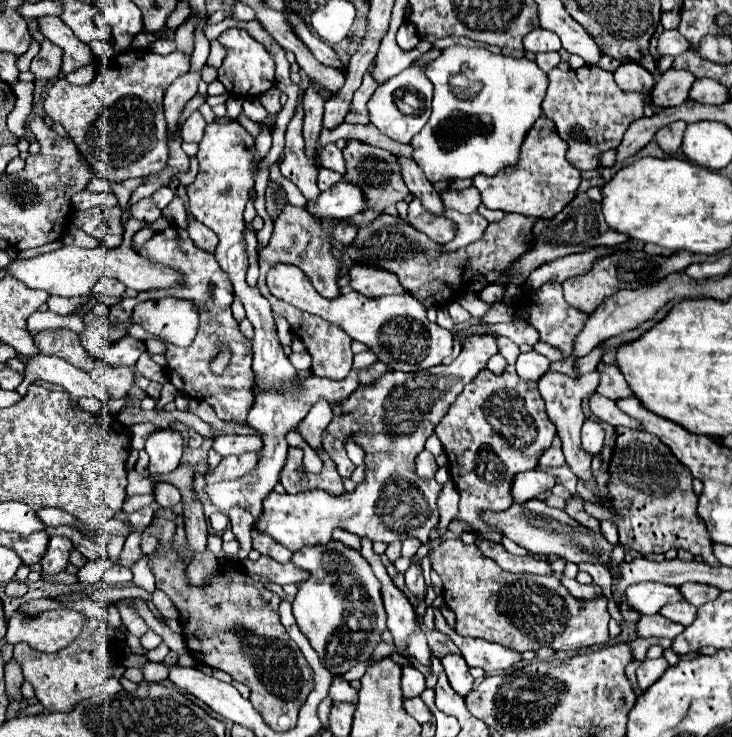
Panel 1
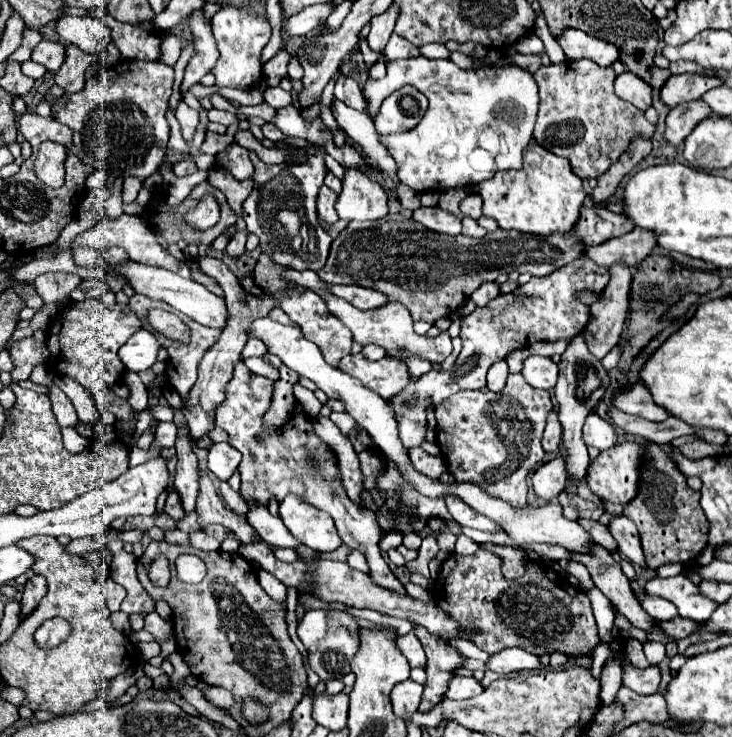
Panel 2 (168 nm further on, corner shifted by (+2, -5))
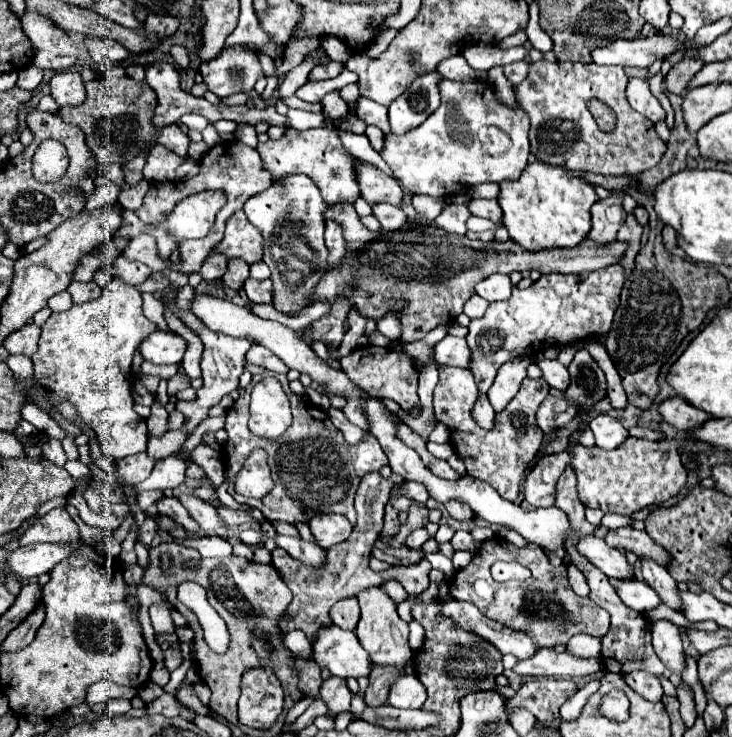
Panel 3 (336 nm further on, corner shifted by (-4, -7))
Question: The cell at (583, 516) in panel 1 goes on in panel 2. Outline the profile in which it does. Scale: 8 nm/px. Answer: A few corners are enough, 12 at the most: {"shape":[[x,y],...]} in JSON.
{"shape":[[579,519],[593,541],[607,551],[617,549],[617,541],[599,521]]}

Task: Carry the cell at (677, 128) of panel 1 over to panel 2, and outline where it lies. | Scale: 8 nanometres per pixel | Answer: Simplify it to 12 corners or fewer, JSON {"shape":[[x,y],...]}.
{"shape":[[703,99],[683,101],[667,115],[667,141],[681,147],[713,111]]}

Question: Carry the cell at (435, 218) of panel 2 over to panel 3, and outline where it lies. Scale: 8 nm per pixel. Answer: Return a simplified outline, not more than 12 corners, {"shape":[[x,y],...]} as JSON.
{"shape":[[447,205],[435,225],[465,235],[467,205]]}

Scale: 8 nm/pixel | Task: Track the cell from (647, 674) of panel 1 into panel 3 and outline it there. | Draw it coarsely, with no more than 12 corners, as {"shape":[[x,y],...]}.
{"shape":[[647,671],[623,677],[647,701],[661,701],[663,687]]}

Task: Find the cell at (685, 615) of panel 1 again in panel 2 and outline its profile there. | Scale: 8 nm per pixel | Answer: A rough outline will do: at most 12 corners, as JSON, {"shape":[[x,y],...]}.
{"shape":[[641,595],[641,607],[655,621],[677,617],[671,601],[653,595]]}

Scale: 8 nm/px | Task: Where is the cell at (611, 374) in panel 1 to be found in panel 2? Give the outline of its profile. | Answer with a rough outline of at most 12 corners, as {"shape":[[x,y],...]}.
{"shape":[[643,383],[617,393],[613,405],[649,421],[669,413],[653,401]]}

